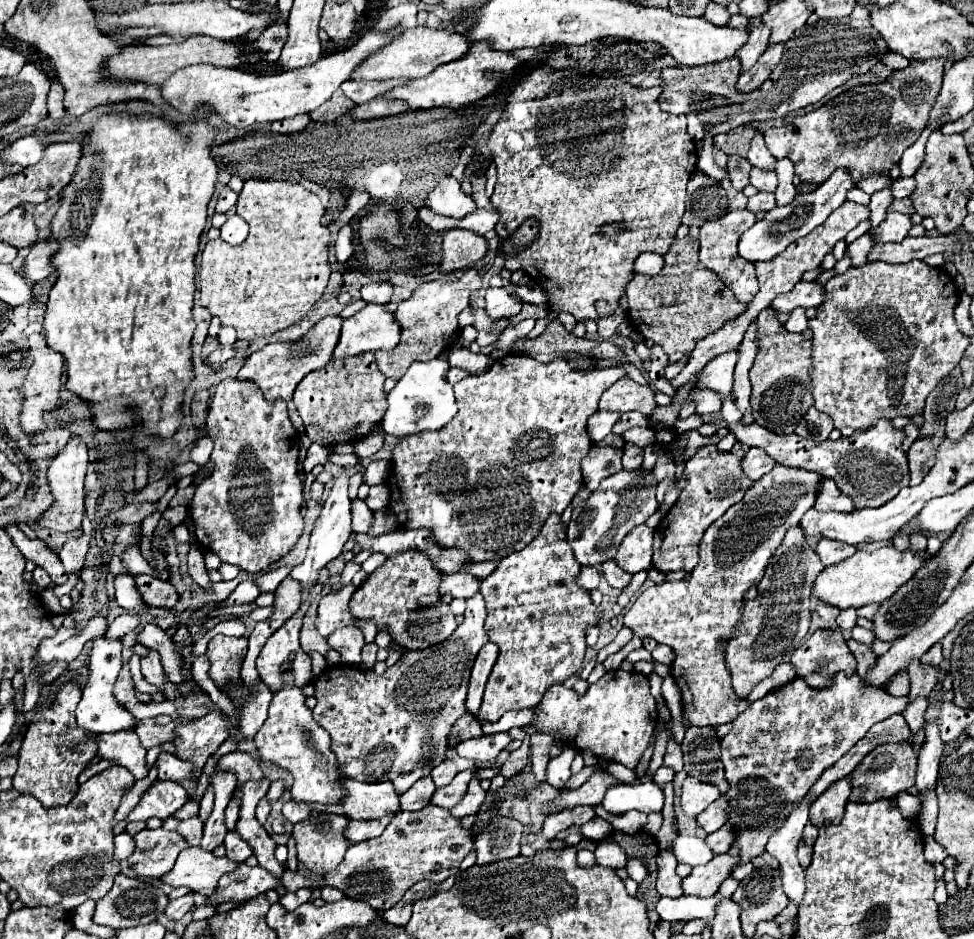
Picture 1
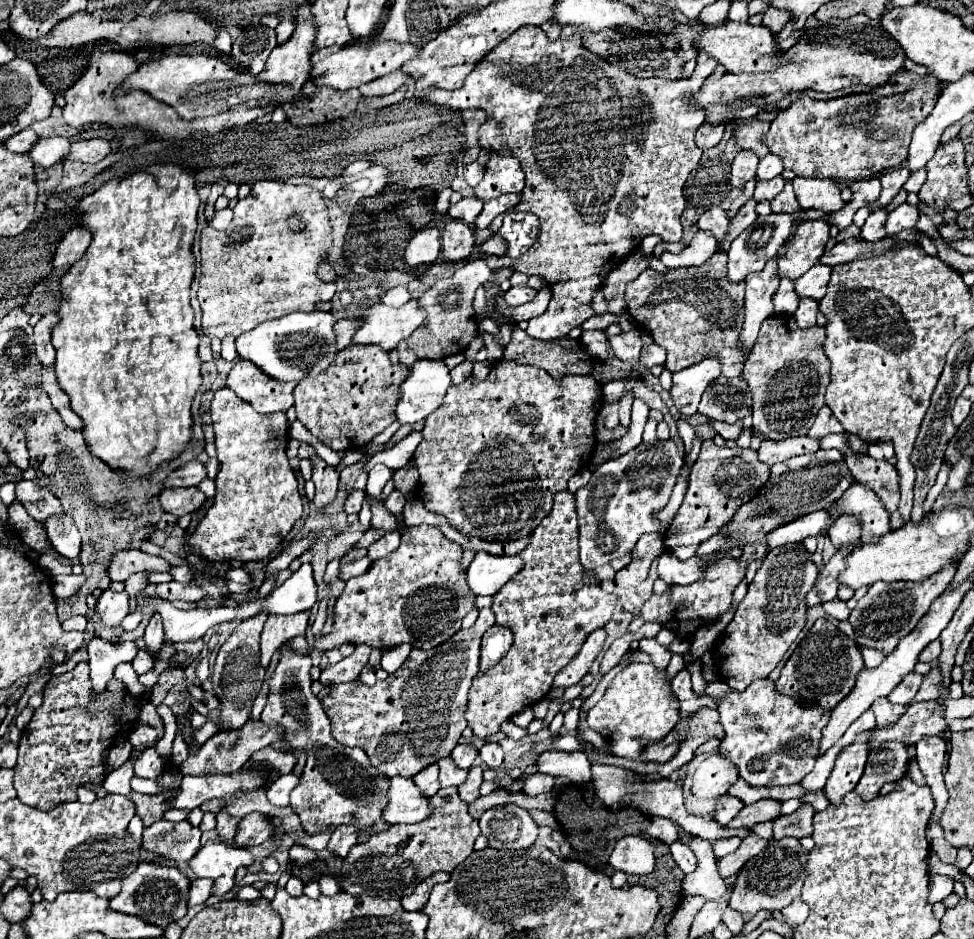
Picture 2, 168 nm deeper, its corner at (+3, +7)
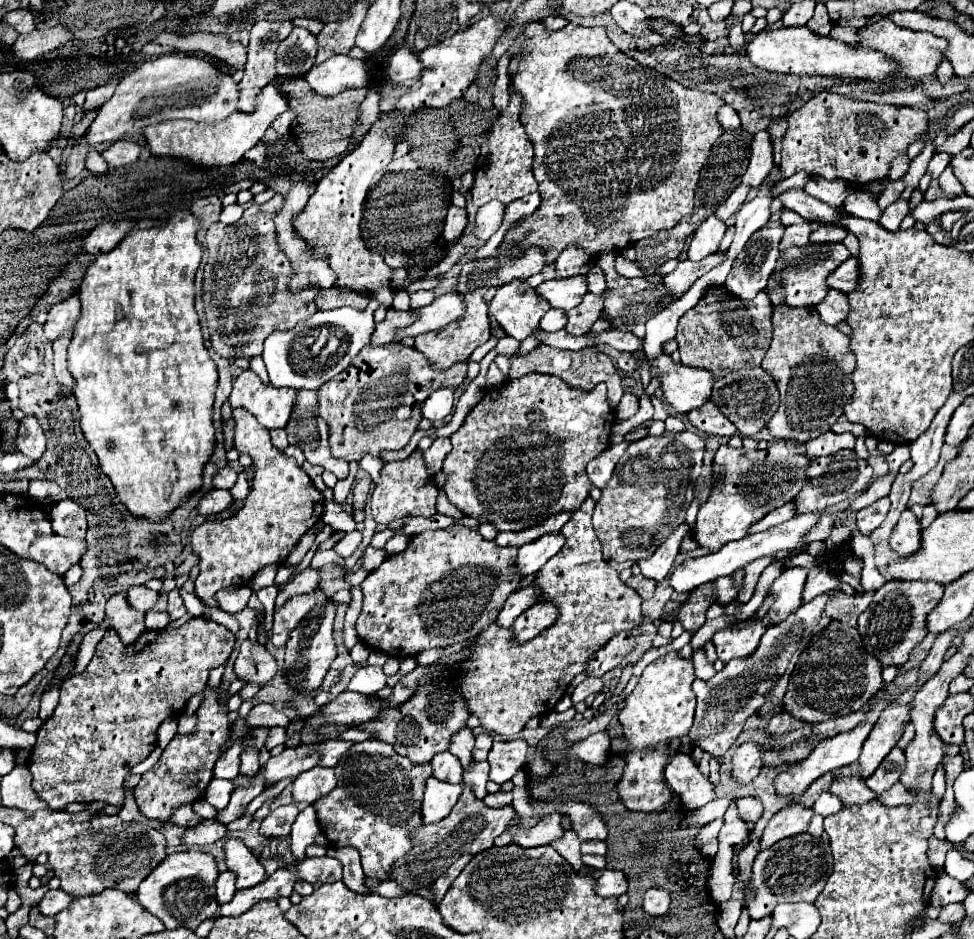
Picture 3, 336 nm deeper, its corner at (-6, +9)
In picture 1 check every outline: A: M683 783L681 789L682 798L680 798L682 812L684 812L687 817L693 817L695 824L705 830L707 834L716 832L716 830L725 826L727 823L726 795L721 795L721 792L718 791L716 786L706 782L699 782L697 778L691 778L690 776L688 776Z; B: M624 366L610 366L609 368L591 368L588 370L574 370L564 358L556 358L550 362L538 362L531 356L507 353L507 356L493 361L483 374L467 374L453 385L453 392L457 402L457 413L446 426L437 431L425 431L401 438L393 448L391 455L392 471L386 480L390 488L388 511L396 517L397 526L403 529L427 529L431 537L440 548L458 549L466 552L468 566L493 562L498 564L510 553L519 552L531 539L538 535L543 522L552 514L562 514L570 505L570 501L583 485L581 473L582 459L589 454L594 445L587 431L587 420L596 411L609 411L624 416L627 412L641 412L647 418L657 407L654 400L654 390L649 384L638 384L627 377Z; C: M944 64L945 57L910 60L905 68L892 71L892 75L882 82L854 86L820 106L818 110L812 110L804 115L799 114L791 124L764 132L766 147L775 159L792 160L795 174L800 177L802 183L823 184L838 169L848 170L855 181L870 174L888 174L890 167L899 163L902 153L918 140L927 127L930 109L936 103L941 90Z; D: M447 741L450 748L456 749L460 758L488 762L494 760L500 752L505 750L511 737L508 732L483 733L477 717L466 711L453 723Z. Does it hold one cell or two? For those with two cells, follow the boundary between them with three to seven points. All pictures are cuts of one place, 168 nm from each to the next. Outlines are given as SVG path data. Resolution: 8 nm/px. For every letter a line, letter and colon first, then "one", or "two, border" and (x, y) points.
A: two, border (721, 795), (707, 806), (693, 817)
B: two, border (626, 377), (617, 379), (601, 394), (598, 400), (598, 410)
C: one
D: two, border (483, 735), (464, 739), (455, 748)

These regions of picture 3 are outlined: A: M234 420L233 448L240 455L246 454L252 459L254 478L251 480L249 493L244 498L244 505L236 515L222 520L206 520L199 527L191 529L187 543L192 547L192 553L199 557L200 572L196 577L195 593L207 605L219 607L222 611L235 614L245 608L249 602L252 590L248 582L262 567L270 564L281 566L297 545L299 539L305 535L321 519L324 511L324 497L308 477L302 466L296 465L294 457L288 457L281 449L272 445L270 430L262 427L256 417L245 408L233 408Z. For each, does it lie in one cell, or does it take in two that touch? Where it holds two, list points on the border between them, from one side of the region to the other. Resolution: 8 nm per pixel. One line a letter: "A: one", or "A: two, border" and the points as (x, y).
A: two, border (245, 584), (222, 587), (214, 595), (214, 600), (218, 606)

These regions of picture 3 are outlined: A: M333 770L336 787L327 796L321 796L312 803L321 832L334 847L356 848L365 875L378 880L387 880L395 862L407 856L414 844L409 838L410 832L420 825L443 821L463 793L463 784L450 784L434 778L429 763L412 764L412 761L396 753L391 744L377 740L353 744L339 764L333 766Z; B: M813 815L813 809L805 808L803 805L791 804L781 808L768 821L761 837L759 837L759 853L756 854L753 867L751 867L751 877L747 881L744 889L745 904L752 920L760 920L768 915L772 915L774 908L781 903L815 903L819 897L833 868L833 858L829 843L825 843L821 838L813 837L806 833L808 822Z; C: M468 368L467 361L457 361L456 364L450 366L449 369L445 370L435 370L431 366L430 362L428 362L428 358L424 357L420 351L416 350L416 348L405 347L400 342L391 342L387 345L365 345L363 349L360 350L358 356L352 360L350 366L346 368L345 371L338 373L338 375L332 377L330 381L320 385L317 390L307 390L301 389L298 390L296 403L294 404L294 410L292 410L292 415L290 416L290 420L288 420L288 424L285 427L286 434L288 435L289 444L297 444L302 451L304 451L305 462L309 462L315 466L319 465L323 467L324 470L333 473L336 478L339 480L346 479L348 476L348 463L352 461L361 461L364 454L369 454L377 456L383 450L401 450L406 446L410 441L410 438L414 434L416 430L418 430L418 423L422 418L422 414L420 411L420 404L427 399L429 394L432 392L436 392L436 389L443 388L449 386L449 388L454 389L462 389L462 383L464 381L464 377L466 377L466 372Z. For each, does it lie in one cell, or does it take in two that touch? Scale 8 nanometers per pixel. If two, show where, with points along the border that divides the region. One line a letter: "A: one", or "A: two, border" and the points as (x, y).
A: two, border (431, 776), (424, 781), (422, 798), (420, 800), (420, 817), (423, 823)
B: two, border (804, 832), (786, 836), (769, 847), (759, 850)
C: two, border (317, 390), (316, 413), (328, 427), (328, 445), (331, 454), (348, 462)

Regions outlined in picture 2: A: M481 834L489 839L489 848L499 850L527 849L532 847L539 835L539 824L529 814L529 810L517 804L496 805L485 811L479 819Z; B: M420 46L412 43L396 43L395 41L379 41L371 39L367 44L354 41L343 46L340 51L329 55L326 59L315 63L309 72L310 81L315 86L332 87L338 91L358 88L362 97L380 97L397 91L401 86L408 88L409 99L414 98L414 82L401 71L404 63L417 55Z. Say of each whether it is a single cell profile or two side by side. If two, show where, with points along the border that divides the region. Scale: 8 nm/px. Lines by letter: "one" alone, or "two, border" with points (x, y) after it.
A: one
B: two, border (399, 70), (394, 70), (379, 78), (363, 83), (358, 88)

